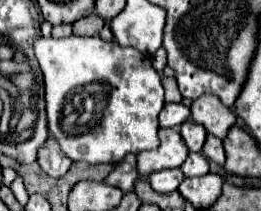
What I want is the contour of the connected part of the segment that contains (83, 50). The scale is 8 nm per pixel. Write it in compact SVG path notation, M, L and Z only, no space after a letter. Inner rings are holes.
M39 37L33 47L45 81L49 133L57 139L61 151L69 155L69 159L85 161L89 165L119 163L127 153L139 153L159 145L157 115L165 101L161 75L153 69L151 57L141 55L133 47L121 47L117 41L103 41L101 37Z

